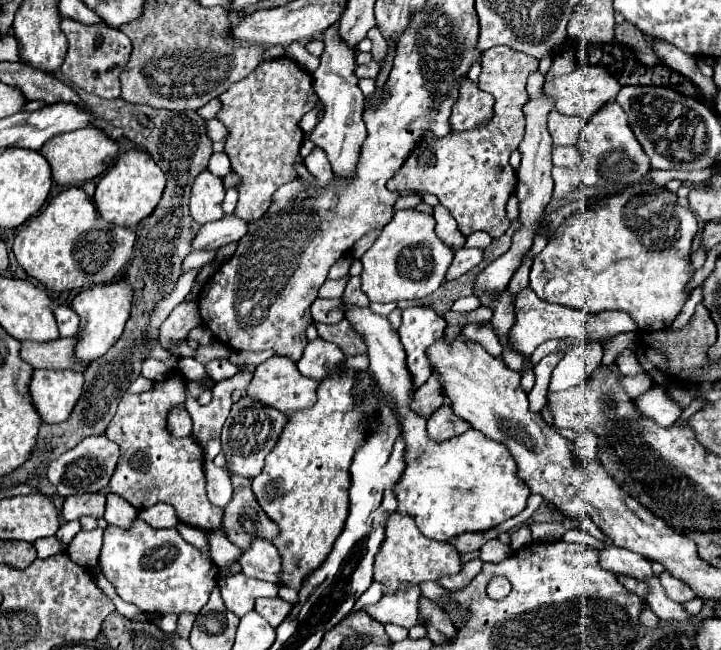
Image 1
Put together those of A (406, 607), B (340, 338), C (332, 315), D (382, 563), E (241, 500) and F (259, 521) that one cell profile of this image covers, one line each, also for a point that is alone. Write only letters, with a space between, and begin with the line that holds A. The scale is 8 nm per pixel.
A
B
C
D
E F

